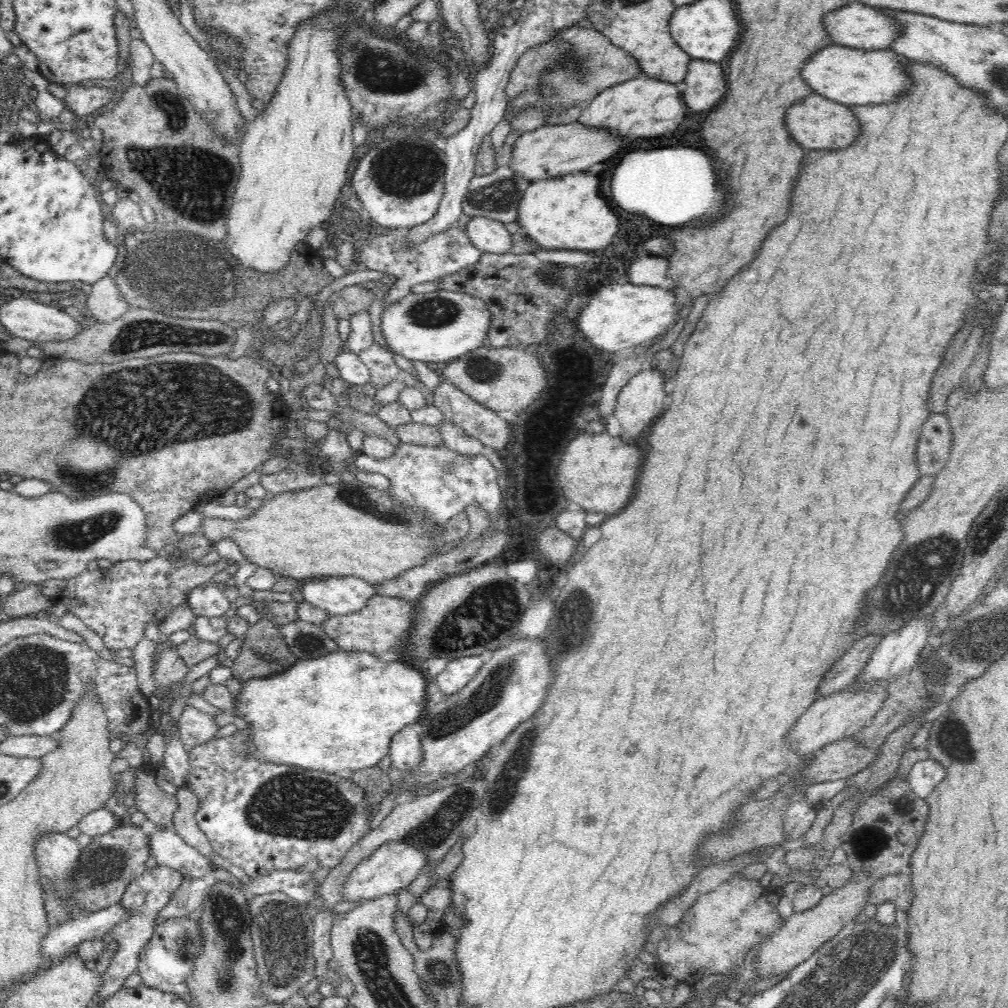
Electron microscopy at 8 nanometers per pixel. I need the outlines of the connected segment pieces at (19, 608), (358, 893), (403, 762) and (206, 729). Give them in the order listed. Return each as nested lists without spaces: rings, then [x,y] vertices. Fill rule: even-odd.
[[[28,584],[23,590],[12,592],[5,602],[5,613],[9,616],[26,617],[46,611],[52,602],[42,593],[38,584]]]
[[[405,840],[386,842],[352,869],[352,874],[346,878],[344,884],[344,901],[362,904],[380,896],[395,894],[410,886],[428,862],[427,854],[418,850],[411,842]]]
[[[418,722],[407,724],[396,732],[390,741],[391,762],[402,773],[417,767],[417,764],[422,760],[423,750],[421,750],[421,742],[419,741],[422,731],[423,728],[419,726]]]
[[[192,705],[185,706],[179,712],[178,721],[179,735],[188,751],[196,745],[204,744],[214,738],[216,732],[220,729],[214,722],[212,715],[203,713]]]

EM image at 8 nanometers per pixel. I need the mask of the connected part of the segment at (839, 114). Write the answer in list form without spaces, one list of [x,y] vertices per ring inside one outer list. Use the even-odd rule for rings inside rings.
[[[812,93],[800,102],[792,104],[786,112],[786,126],[794,140],[810,150],[838,150],[846,148],[860,134],[860,125],[852,111],[845,104],[828,100],[824,96]]]

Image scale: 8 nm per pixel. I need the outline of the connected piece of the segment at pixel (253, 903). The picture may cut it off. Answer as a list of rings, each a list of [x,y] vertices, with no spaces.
[[[282,892],[257,895],[249,900],[249,910],[256,974],[261,980],[260,994],[267,1004],[284,1003],[310,980],[314,980],[317,964],[313,954],[315,922],[307,915],[305,905]]]

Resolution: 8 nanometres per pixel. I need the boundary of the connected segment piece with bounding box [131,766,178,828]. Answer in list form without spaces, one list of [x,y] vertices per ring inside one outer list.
[[[140,766],[135,769],[135,782],[131,790],[136,793],[135,808],[144,812],[148,826],[172,828],[173,816],[178,808],[177,797],[166,793],[157,783],[159,775]]]

